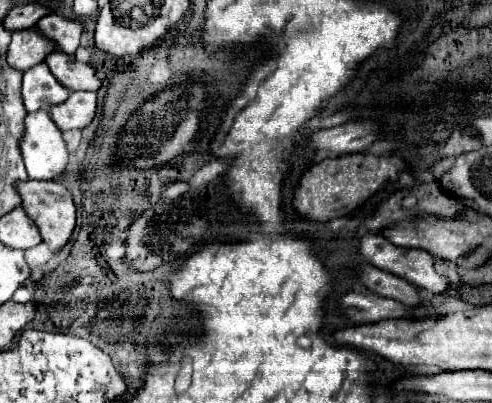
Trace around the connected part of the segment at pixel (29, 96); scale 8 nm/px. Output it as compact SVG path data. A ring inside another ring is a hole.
M38 64L24 72L22 80L22 102L26 112L36 112L44 106L64 102L70 96L70 90L64 88L46 68L46 64Z

